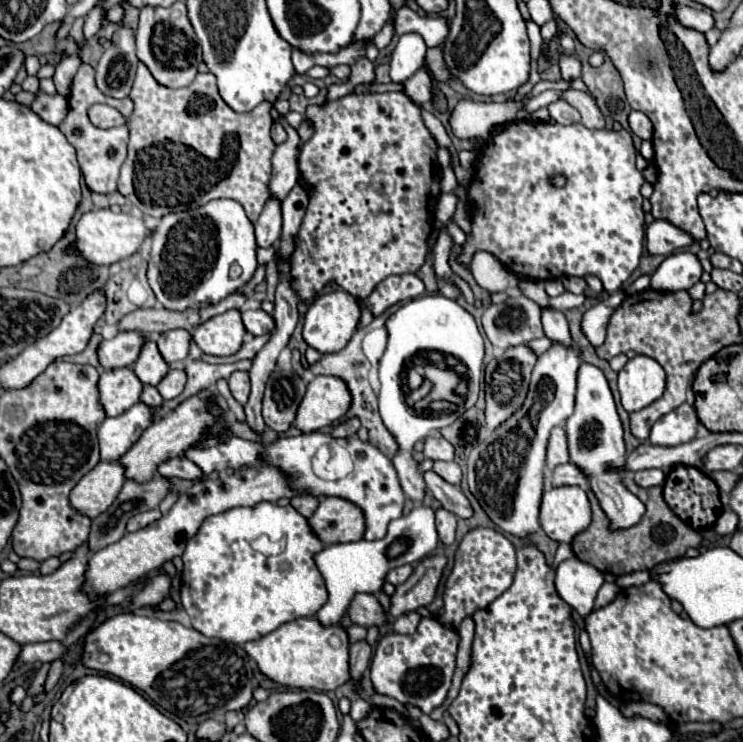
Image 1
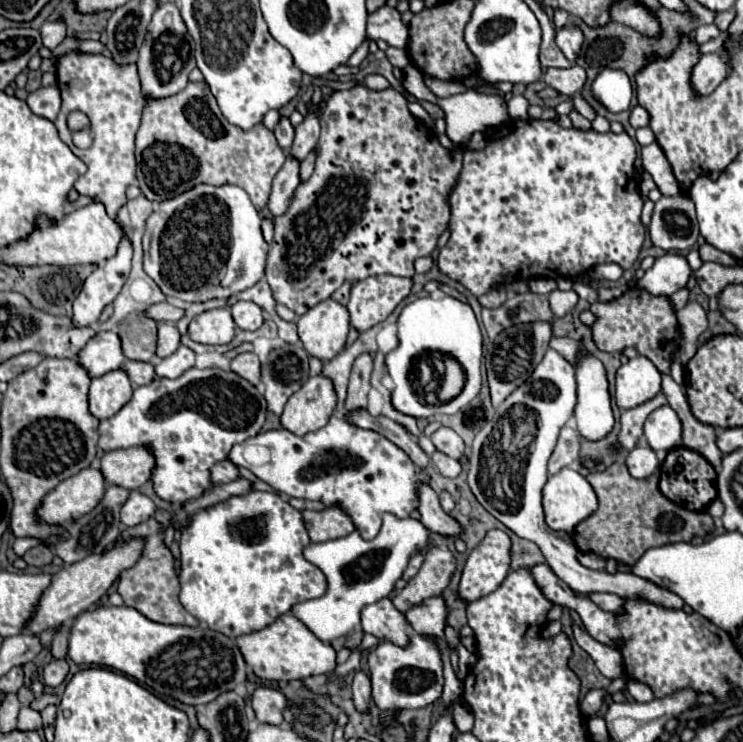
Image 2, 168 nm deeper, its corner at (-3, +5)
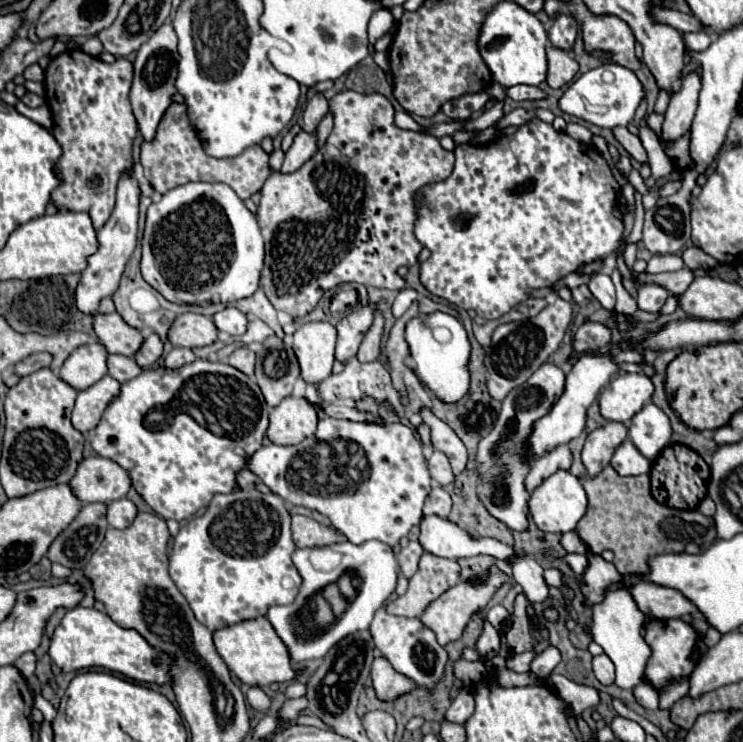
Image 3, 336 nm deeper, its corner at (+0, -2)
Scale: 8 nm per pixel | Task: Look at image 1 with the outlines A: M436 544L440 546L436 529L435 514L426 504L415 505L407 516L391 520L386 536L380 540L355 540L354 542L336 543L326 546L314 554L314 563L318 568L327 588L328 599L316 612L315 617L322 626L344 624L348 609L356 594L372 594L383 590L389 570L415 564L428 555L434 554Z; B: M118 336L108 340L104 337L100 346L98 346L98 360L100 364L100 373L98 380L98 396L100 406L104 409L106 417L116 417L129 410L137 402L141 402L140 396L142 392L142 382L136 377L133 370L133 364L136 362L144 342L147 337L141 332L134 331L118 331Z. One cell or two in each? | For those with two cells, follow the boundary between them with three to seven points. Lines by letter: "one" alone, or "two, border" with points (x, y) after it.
A: one
B: two, border (132, 367), (124, 366), (100, 370)

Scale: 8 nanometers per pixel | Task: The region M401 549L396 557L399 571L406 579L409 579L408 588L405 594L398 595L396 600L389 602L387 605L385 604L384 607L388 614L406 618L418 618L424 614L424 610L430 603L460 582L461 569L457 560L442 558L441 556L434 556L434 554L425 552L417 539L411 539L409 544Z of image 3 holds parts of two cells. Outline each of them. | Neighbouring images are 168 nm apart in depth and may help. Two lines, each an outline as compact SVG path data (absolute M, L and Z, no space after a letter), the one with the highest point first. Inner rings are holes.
M411 539L409 544L401 549L399 554L396 555L399 571L406 579L409 579L417 572L420 557L422 557L422 553L425 550L423 550L422 545L420 545L417 539Z
M422 553L417 572L409 578L406 593L385 604L388 614L418 618L436 598L456 586L461 579L457 560Z

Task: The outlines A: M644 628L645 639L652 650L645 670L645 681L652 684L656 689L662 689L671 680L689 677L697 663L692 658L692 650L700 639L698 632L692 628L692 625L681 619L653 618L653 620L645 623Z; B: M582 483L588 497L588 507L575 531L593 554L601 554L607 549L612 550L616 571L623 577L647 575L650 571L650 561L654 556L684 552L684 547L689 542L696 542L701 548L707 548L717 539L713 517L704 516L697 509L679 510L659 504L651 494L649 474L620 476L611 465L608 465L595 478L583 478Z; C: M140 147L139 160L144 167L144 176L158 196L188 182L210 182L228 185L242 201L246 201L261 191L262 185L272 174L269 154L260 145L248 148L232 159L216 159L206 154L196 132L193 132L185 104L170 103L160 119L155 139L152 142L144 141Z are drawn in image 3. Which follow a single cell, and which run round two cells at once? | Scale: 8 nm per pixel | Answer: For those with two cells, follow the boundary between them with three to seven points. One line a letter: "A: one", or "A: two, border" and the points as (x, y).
A: one
B: one
C: one

